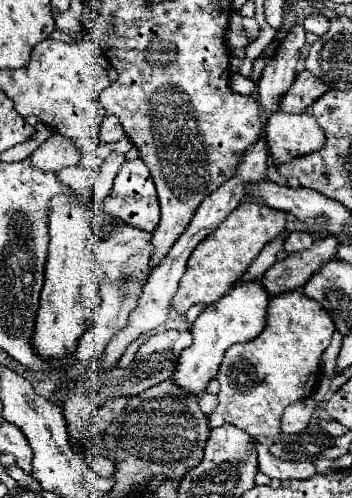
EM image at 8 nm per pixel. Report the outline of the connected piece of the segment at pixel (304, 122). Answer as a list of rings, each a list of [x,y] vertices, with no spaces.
[[[274,111],[264,127],[264,135],[270,147],[270,153],[276,161],[290,161],[298,155],[314,153],[322,147],[324,143],[324,131],[318,127],[316,119],[310,113],[284,113],[284,111]]]

